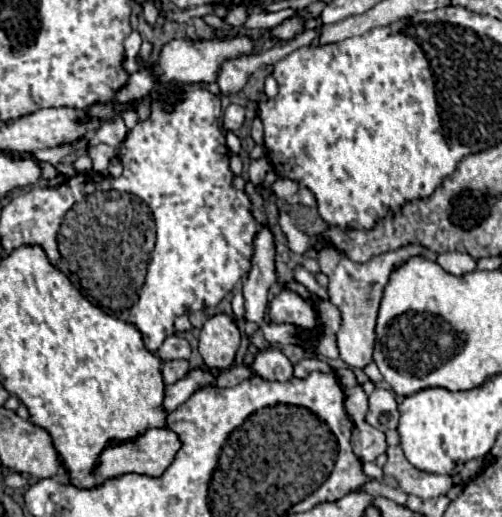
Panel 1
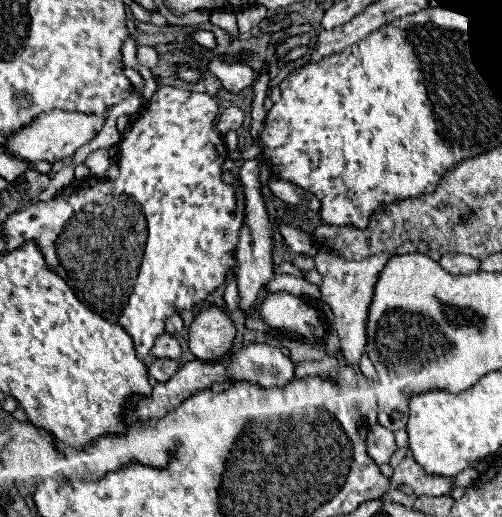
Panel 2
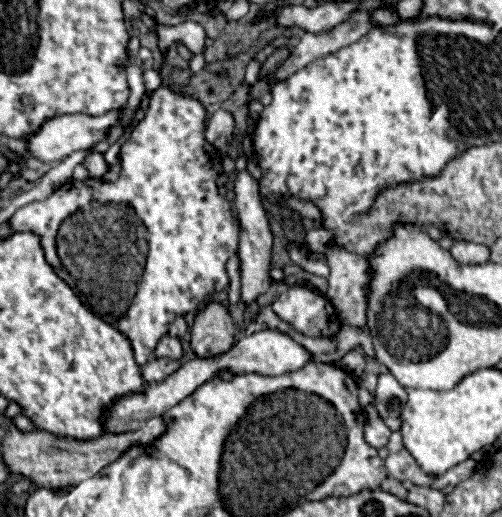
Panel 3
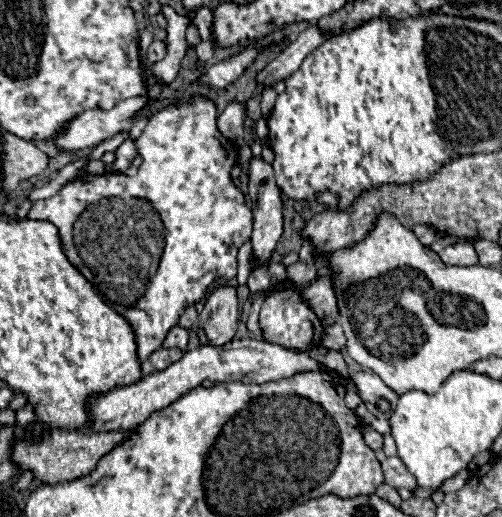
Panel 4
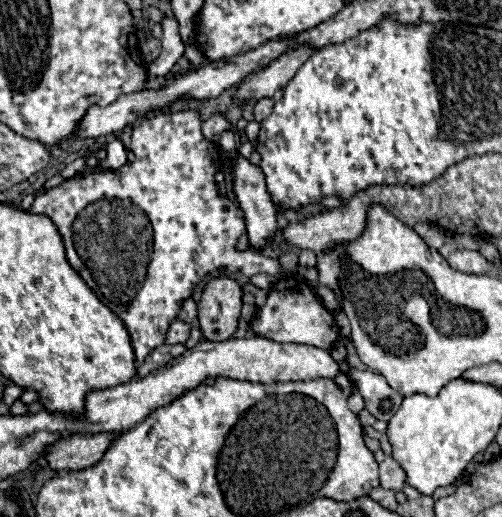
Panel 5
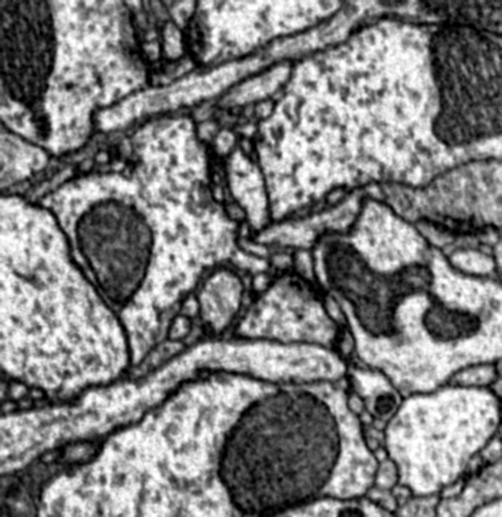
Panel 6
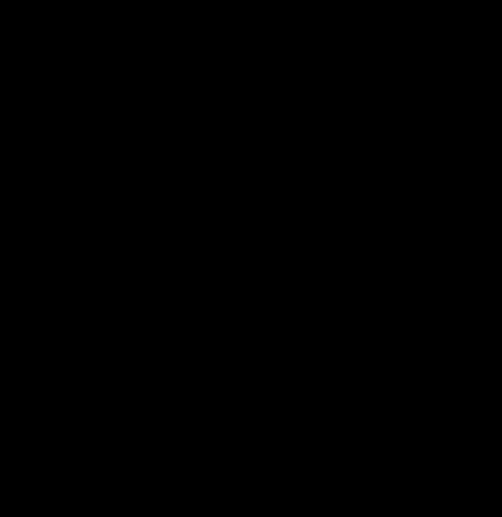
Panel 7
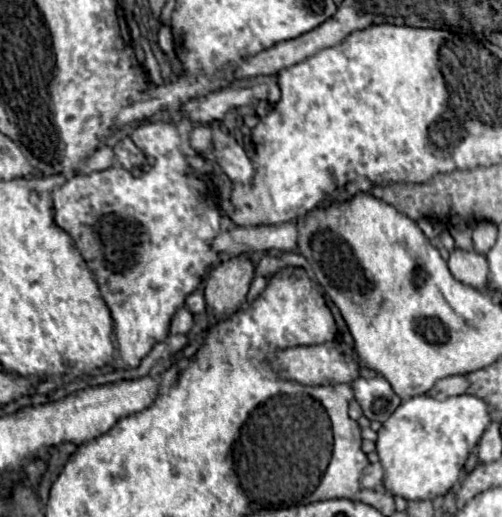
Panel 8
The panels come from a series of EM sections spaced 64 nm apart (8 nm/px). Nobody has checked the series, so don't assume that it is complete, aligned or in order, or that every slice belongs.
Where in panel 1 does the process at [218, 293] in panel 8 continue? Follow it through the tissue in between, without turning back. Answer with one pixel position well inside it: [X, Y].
[221, 337]

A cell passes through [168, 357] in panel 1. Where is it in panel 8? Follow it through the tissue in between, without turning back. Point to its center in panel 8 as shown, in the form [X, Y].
[184, 320]

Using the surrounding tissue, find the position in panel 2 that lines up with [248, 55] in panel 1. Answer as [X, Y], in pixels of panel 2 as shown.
[254, 64]

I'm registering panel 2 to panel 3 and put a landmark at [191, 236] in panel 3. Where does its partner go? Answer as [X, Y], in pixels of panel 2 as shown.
[188, 221]

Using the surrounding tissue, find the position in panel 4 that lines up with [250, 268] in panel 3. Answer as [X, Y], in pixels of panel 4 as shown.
[258, 260]

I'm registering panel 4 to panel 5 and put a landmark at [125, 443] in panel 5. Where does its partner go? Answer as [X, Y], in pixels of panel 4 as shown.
[115, 447]

